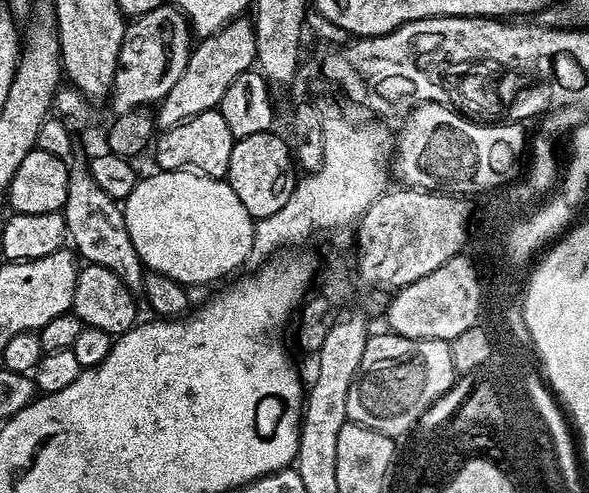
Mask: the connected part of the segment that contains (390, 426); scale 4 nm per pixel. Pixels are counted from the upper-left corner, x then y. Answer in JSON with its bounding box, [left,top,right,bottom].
[347,332,455,439]

